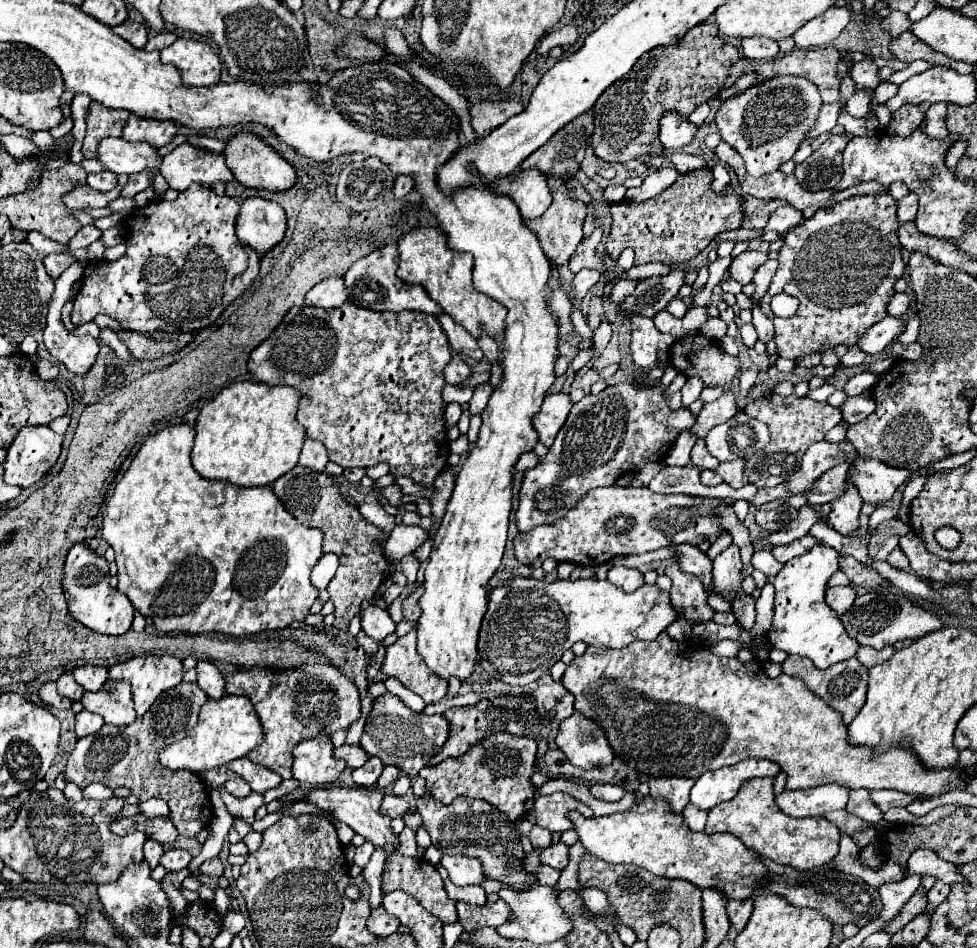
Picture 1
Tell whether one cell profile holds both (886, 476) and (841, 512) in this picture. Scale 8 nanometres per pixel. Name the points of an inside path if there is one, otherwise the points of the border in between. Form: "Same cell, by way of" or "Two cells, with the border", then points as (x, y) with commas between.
Two cells, with the border (854, 463), (854, 482), (857, 485), (860, 495), (862, 496), (862, 499), (864, 499), (865, 503)

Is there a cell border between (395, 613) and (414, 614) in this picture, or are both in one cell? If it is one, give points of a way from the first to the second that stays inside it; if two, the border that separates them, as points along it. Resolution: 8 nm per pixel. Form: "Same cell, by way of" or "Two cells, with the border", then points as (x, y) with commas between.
Two cells, with the border (404, 619), (402, 603), (404, 603), (404, 599), (415, 588)

